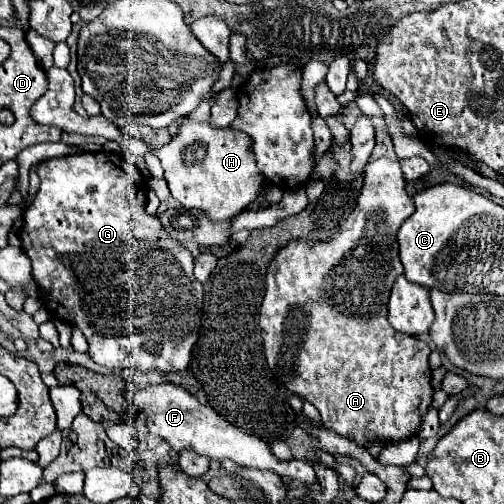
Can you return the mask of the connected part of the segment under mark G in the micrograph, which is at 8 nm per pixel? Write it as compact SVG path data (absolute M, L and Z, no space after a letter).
M86 152L86 154L72 154L72 156L62 156L62 158L50 158L38 166L38 176L40 176L40 188L34 196L34 200L28 202L22 214L22 228L18 230L18 238L22 240L22 250L24 254L32 260L32 278L40 288L40 298L44 302L44 308L48 314L54 318L68 322L86 336L90 344L90 358L96 364L102 364L106 368L122 372L124 368L134 368L138 372L148 372L148 370L158 370L158 372L178 372L186 370L190 364L192 348L196 344L198 332L200 332L200 314L202 314L202 300L204 300L204 290L202 284L194 278L192 268L194 260L190 252L176 240L168 236L164 226L158 222L158 218L152 218L146 214L146 182L142 172L130 164L122 152Z

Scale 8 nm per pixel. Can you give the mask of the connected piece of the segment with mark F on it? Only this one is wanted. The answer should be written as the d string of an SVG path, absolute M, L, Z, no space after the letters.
M162 384L162 386L150 386L146 390L138 390L136 386L130 386L128 400L140 412L146 414L148 430L152 434L168 440L176 452L180 452L184 448L192 448L194 452L204 454L212 460L230 458L232 462L236 462L240 466L254 466L254 468L272 470L272 472L280 474L282 478L292 478L292 480L302 482L302 484L314 484L314 480L316 480L314 470L304 460L288 460L288 462L278 460L264 440L256 438L254 434L240 430L238 426L232 426L216 410L200 404L196 400L196 396L186 392L182 386Z

